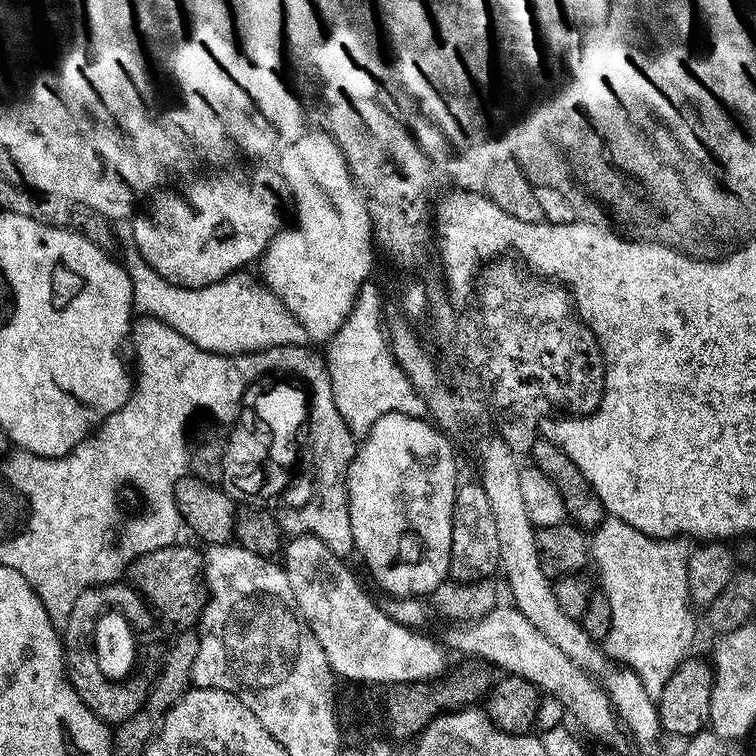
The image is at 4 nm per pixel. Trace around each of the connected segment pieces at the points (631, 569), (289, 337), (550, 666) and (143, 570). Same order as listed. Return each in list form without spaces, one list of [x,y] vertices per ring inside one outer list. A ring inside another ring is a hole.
[[[605,515],[604,520],[590,536],[590,556],[600,567],[602,590],[608,595],[612,625],[602,647],[617,665],[630,669],[654,698],[662,692],[662,686],[670,682],[674,670],[689,655],[692,639],[696,636],[696,616],[689,596],[687,564],[693,549],[684,538],[656,540],[652,536],[634,530],[622,518]]]
[[[151,267],[148,274],[144,276],[144,310],[139,315],[165,322],[171,329],[177,330],[184,338],[193,342],[200,349],[220,355],[244,355],[250,352],[274,349],[278,346],[306,346],[310,337],[305,327],[290,314],[290,310],[286,309],[281,299],[274,295],[261,281],[250,280],[244,275],[245,273],[239,272],[216,283],[211,283],[210,286],[186,288],[166,282]]]
[[[497,606],[486,613],[481,620],[473,620],[461,623],[459,626],[449,627],[452,629],[445,634],[443,643],[449,649],[452,647],[457,648],[460,652],[465,652],[465,657],[481,658],[497,669],[500,667],[501,673],[526,678],[536,685],[541,693],[548,695],[549,692],[590,735],[597,736],[600,742],[612,742],[616,736],[616,728],[618,729],[618,717],[603,688],[589,673],[583,672],[578,665],[570,662],[570,658],[566,658],[566,654],[562,654],[562,650],[558,650],[558,646],[554,646],[554,642],[550,642],[550,638],[546,638],[542,634],[542,630],[538,630],[538,626],[534,626],[534,622],[530,622],[530,618],[526,618],[514,606],[507,607]]]
[[[177,542],[159,548],[136,559],[126,570],[129,583],[138,589],[149,608],[172,631],[179,634],[197,627],[200,615],[208,604],[208,585],[204,583],[204,561],[202,552],[188,544]]]

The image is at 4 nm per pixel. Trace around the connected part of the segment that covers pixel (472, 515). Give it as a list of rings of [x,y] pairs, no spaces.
[[[478,482],[461,483],[456,489],[453,506],[453,534],[450,541],[450,562],[448,575],[453,581],[472,584],[475,580],[491,577],[500,567],[500,551],[498,550],[498,530],[494,526],[494,510],[490,510],[490,498],[486,498],[486,490]]]

